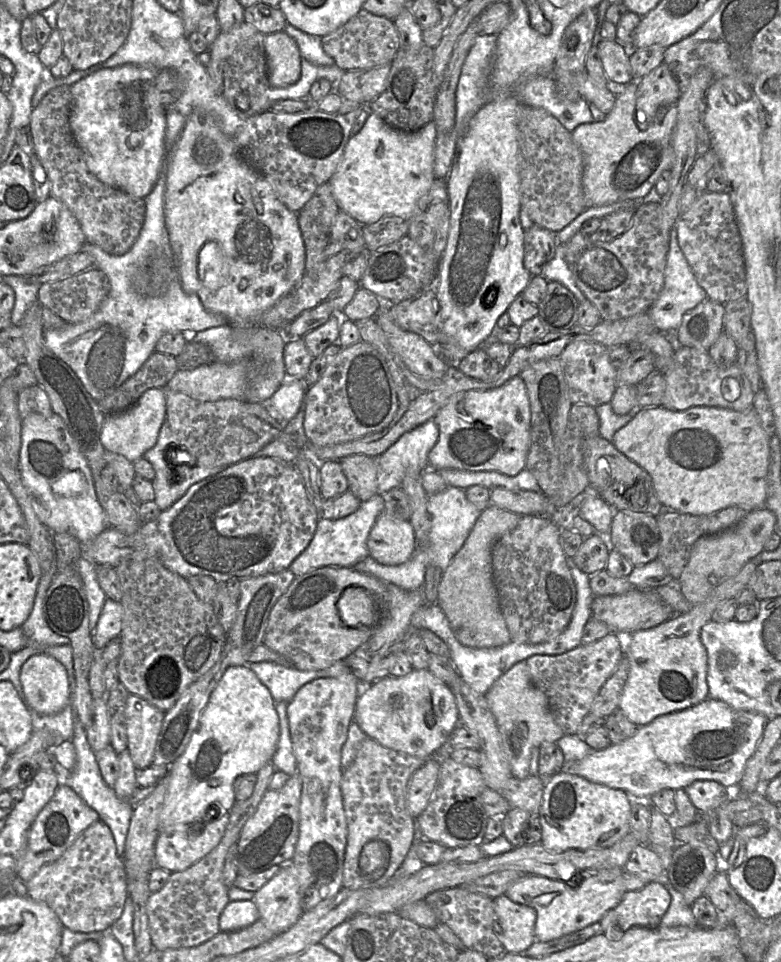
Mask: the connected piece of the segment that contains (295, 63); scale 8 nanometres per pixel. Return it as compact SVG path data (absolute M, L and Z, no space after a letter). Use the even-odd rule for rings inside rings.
M286 32L265 35L264 46L270 86L295 84L301 76L301 54L296 41Z

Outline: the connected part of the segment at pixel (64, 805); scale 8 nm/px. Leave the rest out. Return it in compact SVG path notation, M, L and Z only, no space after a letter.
M58 785L54 795L37 815L30 828L26 852L20 860L18 878L22 882L33 878L43 866L59 859L75 840L99 819L98 813L88 806L72 788Z

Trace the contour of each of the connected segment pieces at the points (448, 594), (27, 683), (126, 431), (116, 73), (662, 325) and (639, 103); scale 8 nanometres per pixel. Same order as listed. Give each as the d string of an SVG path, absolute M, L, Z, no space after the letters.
M490 504L486 509L481 511L463 546L454 556L448 568L443 572L438 588L437 604L445 613L455 637L465 646L493 648L503 646L511 641L493 579L492 546L499 537L513 530L520 518L521 516L516 513Z
M44 653L29 657L21 667L20 683L28 705L41 715L54 715L70 705L65 667Z
M149 389L131 407L120 413L107 415L105 417L100 439L107 451L119 454L133 463L142 458L143 455L156 444L165 419L165 389Z
M124 64L113 68L101 69L85 78L80 79L71 86L71 112L70 128L77 145L83 152L84 160L88 169L104 184L119 189L129 195L144 199L154 188L164 159L167 157L165 146L166 132L166 107L160 101L159 93L155 86L155 80L159 70L150 66Z
M673 226L670 231L669 251L664 270L664 286L657 300L646 312L661 333L674 333L681 325L683 317L698 304L709 299L705 290L698 284L696 277L686 260Z
M661 63L637 81L636 110L642 112L647 124L654 119L659 108L676 104L681 92L668 66Z

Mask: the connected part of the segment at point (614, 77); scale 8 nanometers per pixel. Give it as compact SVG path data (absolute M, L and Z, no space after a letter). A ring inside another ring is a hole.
M603 39L597 48L608 81L628 85L634 80L627 48L617 40Z

